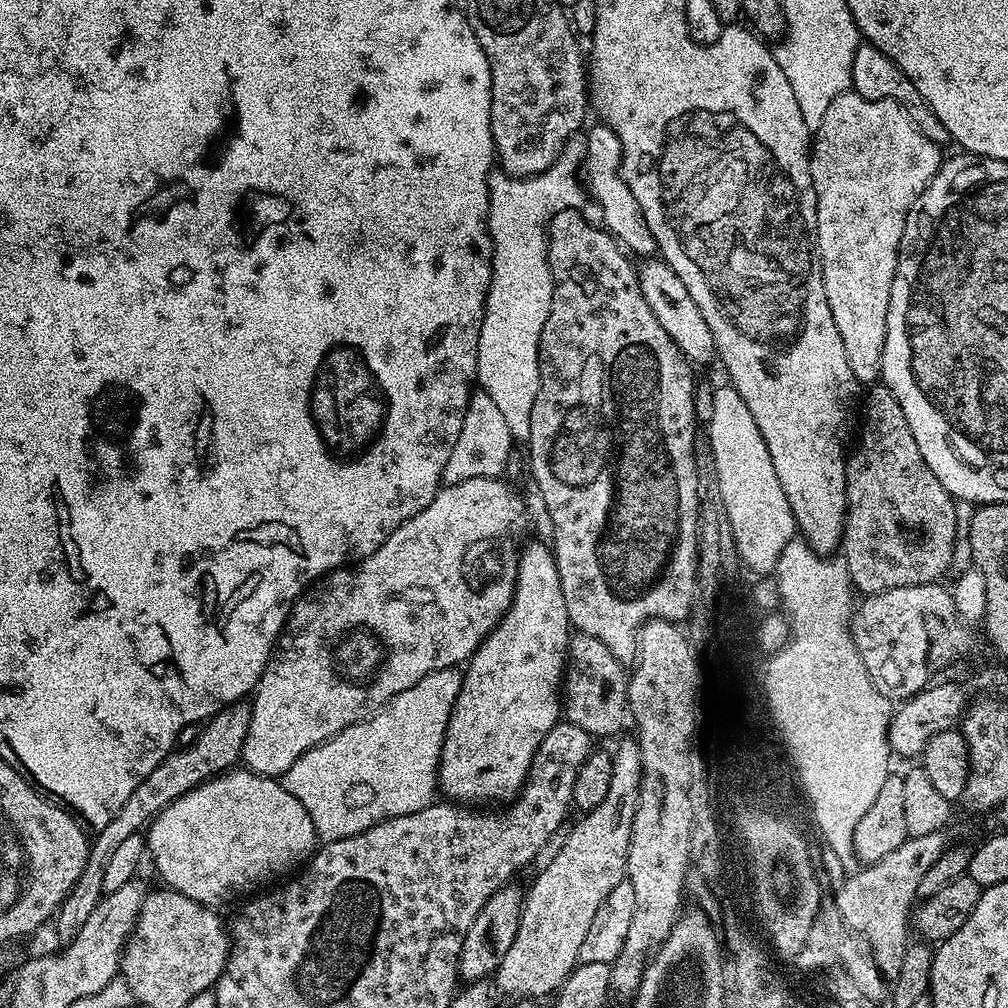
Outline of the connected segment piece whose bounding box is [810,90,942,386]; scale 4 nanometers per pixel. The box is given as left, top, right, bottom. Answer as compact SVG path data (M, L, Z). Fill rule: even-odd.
M854 91L843 92L830 102L830 110L826 110L826 118L822 118L822 126L810 140L810 163L812 165L812 185L816 195L816 251L820 261L820 273L824 279L826 302L830 306L830 314L834 314L834 326L838 326L838 334L842 334L842 346L846 350L846 362L850 362L850 370L861 385L868 386L880 380L880 363L882 362L882 346L886 342L886 310L890 302L890 286L894 278L894 270L900 253L900 239L904 233L904 223L908 211L914 202L920 199L924 188L934 178L942 163L941 145L930 142L914 122L910 122L910 114L902 110L892 100L867 100Z

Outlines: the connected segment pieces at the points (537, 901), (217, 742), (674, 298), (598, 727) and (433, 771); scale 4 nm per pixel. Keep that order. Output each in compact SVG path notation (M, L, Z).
M628 738L620 744L617 752L611 753L614 774L610 774L610 790L594 810L583 813L574 823L570 838L563 845L546 870L535 873L531 878L532 885L527 885L524 895L524 909L518 922L518 934L514 934L514 942L510 950L506 950L506 958L497 966L494 973L494 988L501 997L504 996L548 996L559 990L564 980L576 967L582 942L590 931L590 922L594 922L594 914L598 914L598 906L606 902L606 894L618 886L628 875L628 855L630 854L630 834L634 830L634 814L638 810L640 797L640 780L644 777L640 745L635 739Z
M242 702L226 706L202 727L202 732L196 740L186 749L175 749L138 784L134 793L130 794L126 803L118 814L104 826L100 832L95 833L89 845L89 864L96 864L96 868L109 868L110 858L119 843L126 838L137 835L166 805L177 800L182 794L204 783L212 775L223 773L231 769L241 759L244 751L246 734L249 730L251 707Z
M644 258L639 261L635 269L636 278L640 283L642 298L646 298L646 306L654 310L658 318L658 326L670 334L670 338L682 350L682 354L693 365L708 364L711 360L717 359L716 347L714 346L714 334L710 334L710 326L706 326L706 318L702 318L702 310L698 310L698 305L694 298L690 298L690 290L670 270L668 263L659 258Z
M576 632L568 642L568 659L562 681L562 712L567 723L582 726L589 736L612 736L626 724L628 682L626 668L606 650L598 638L585 632Z
M459 667L433 670L422 678L422 682L410 686L410 690L402 690L402 694L389 700L368 719L351 724L338 735L306 750L306 754L284 772L284 789L306 806L306 814L310 814L310 822L314 822L314 830L321 841L350 838L378 822L402 814L414 814L433 803L435 796L432 795L438 792L442 742L452 707L460 693L461 679Z

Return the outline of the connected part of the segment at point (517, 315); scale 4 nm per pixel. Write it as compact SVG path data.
M580 138L573 139L565 144L559 158L536 176L509 176L503 170L493 170L488 174L488 234L492 237L492 277L484 303L484 317L482 318L482 330L478 334L478 362L476 363L476 380L479 391L490 394L491 400L498 405L498 411L504 415L506 426L510 426L513 441L527 441L530 434L530 410L534 410L534 398L538 398L538 382L540 371L538 370L538 350L540 349L540 335L542 326L546 326L546 318L550 314L550 302L552 301L552 275L548 265L548 223L562 209L569 207L580 196L582 196L582 180L578 175L578 165L584 155L585 141Z

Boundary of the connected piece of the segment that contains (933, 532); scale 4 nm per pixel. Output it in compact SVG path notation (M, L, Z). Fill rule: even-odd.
M883 386L869 387L867 392L864 416L868 421L860 432L856 453L846 460L848 513L842 560L848 565L853 589L860 594L907 584L931 584L939 581L952 564L958 504L946 486L934 478L934 470L926 466L898 398Z

